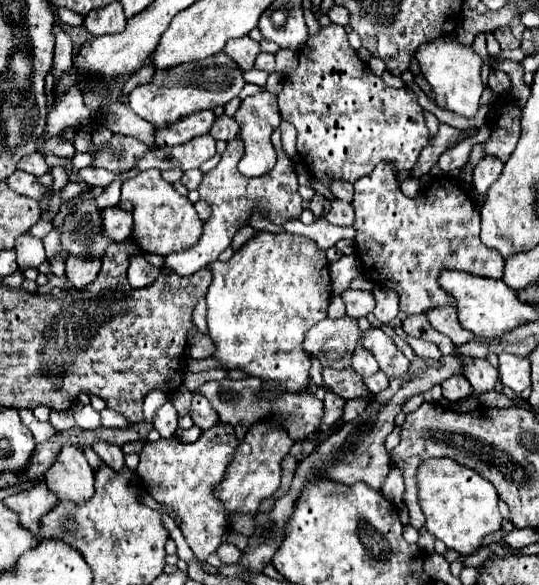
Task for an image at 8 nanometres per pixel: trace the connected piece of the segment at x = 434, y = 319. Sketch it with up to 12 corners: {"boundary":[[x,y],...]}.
{"boundary":[[454,307],[428,309],[430,325],[454,345],[474,339],[462,329]]}

